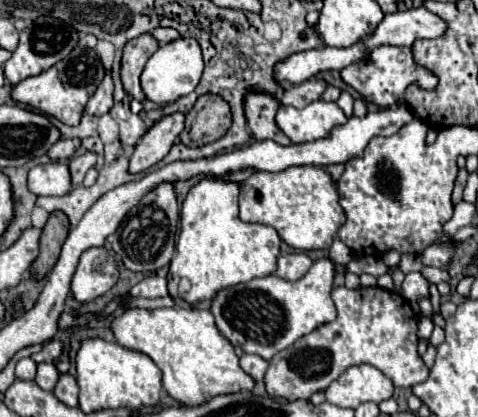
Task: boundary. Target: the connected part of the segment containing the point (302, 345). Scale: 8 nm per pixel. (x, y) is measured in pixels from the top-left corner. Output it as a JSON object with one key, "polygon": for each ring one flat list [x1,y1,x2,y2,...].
{"polygon":[[340,286,332,290,332,300,338,312,336,320,318,326,314,332,302,336,270,360,270,368,264,376,270,396,286,400,310,398,314,392,326,390,330,382,356,364,370,364,378,368,394,382,394,386,400,388,410,388,428,378,428,368,416,350,418,316,408,300,378,286,360,286,354,290]]}

